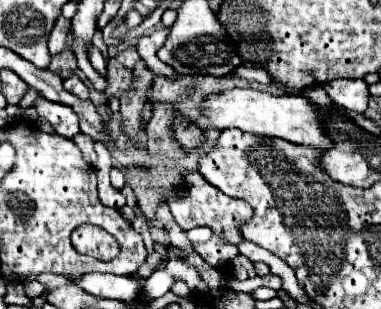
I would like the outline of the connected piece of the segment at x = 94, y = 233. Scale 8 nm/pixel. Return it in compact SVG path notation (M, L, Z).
M82 224L72 232L72 246L86 256L98 260L112 260L118 256L120 246L112 234L94 224Z

